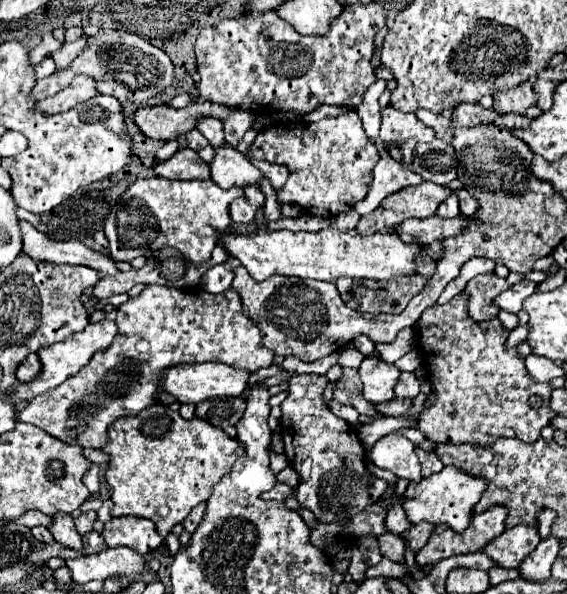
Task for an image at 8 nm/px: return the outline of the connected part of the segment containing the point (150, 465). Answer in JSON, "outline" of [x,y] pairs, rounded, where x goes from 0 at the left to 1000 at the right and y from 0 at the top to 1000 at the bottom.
{"outline":[[[273,682],[252,689],[238,702],[206,705],[192,719],[192,736],[178,759],[192,766],[185,806],[196,816],[196,843],[199,843],[196,867],[199,870],[238,867],[266,874],[287,904],[295,904],[305,884],[319,880],[344,850],[365,843],[372,837],[376,816],[397,796],[407,793],[418,769],[432,766],[432,753],[418,739],[404,739],[386,719],[376,719],[372,712],[351,702],[330,709],[316,695],[302,692],[295,682]]]}

